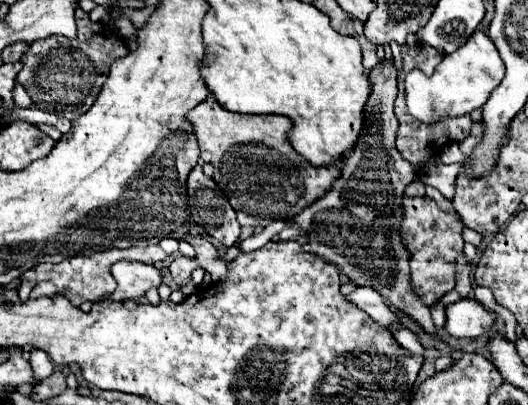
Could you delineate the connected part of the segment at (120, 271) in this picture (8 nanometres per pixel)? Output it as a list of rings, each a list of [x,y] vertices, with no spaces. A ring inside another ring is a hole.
[[[118,261],[110,267],[112,277],[116,279],[118,287],[116,293],[108,299],[138,299],[144,297],[146,291],[156,289],[162,283],[162,275],[154,265],[146,265],[140,261]]]

